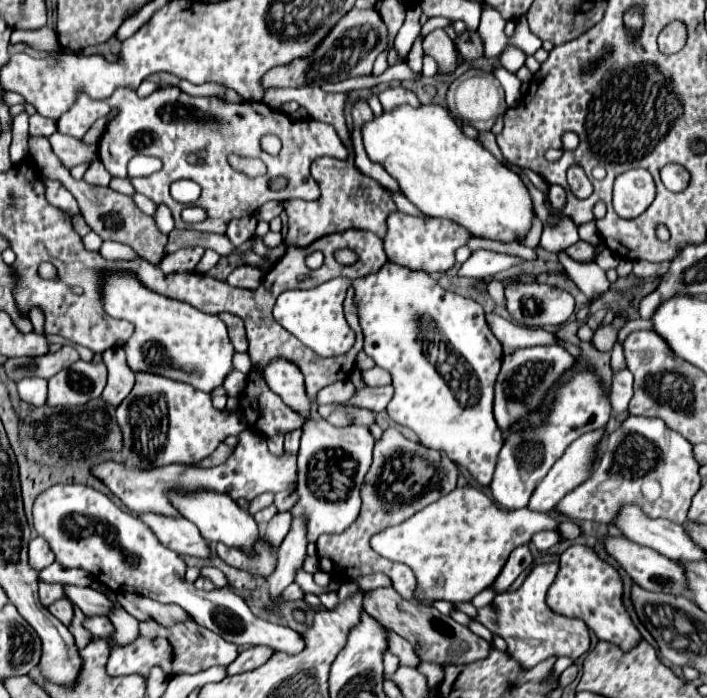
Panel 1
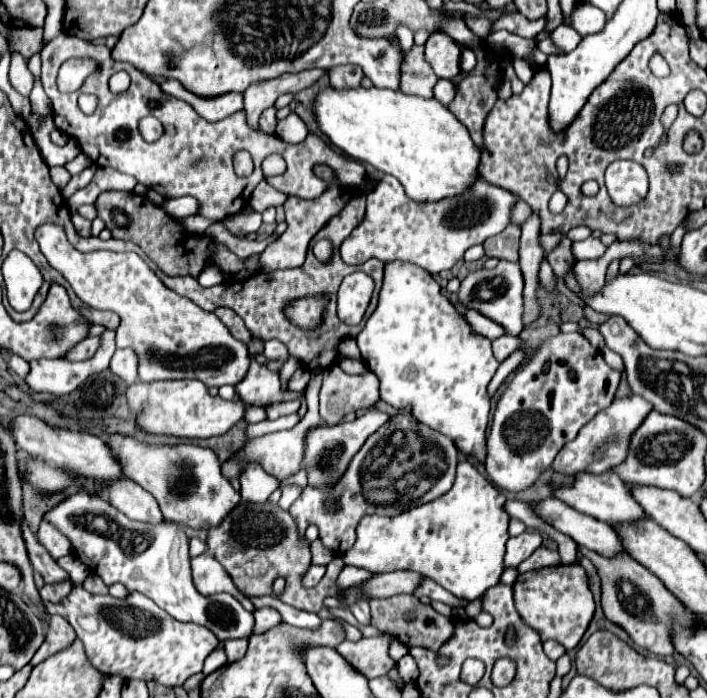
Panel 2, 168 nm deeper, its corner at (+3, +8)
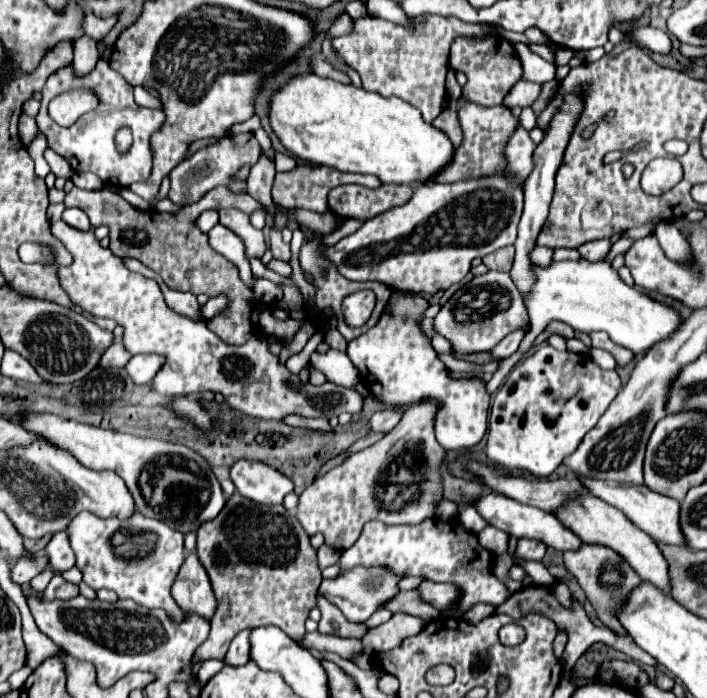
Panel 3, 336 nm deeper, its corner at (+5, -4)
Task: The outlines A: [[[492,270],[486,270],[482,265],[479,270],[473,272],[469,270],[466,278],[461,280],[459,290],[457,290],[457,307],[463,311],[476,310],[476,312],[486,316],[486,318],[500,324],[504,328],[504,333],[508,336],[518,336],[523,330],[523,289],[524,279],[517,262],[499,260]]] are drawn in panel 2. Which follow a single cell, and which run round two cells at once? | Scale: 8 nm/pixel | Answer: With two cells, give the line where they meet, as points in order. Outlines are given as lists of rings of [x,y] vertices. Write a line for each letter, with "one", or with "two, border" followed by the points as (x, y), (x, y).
A: one

